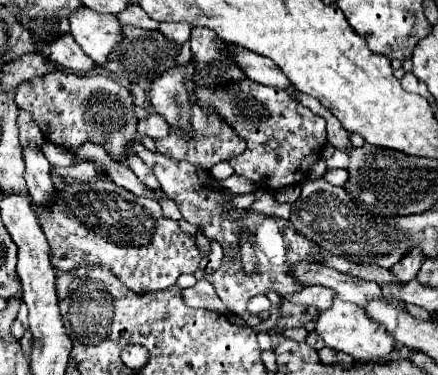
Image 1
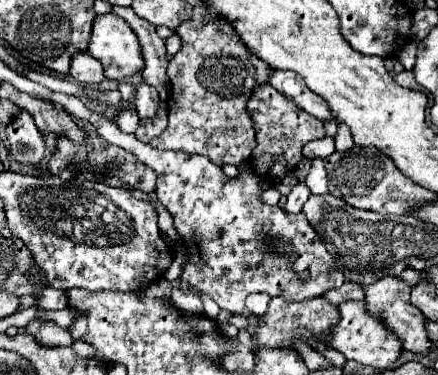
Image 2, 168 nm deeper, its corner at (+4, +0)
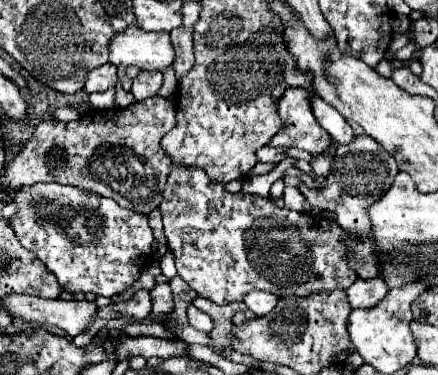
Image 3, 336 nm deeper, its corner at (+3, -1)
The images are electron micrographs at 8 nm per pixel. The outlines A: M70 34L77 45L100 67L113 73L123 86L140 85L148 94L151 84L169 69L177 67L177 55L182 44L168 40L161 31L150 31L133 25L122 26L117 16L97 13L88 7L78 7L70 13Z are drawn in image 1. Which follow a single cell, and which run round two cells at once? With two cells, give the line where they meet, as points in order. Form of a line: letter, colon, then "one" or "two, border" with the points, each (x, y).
A: two, border (122, 26), (121, 38), (106, 57), (106, 61), (96, 65)

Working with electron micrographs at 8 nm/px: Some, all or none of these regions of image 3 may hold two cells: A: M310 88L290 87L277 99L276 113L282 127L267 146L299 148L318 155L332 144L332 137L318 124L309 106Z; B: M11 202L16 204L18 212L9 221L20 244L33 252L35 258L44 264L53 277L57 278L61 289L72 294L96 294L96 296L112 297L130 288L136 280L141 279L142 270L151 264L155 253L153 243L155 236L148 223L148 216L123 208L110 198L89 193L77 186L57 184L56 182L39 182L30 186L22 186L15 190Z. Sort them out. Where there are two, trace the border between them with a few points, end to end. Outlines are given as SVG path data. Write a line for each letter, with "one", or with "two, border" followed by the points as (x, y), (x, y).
A: one
B: one

